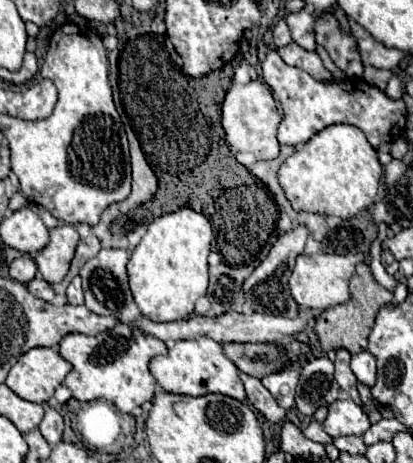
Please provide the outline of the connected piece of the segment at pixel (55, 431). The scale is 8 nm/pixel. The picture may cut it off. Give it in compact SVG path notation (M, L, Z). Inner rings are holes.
M46 403L46 413L44 413L44 419L40 421L40 431L44 435L44 439L54 447L56 443L62 441L62 431L64 431L64 419L62 415L52 409L48 403Z

